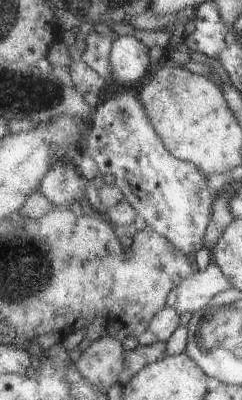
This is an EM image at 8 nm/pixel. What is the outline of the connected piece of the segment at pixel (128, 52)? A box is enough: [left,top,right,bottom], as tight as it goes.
[111,36,152,89]

